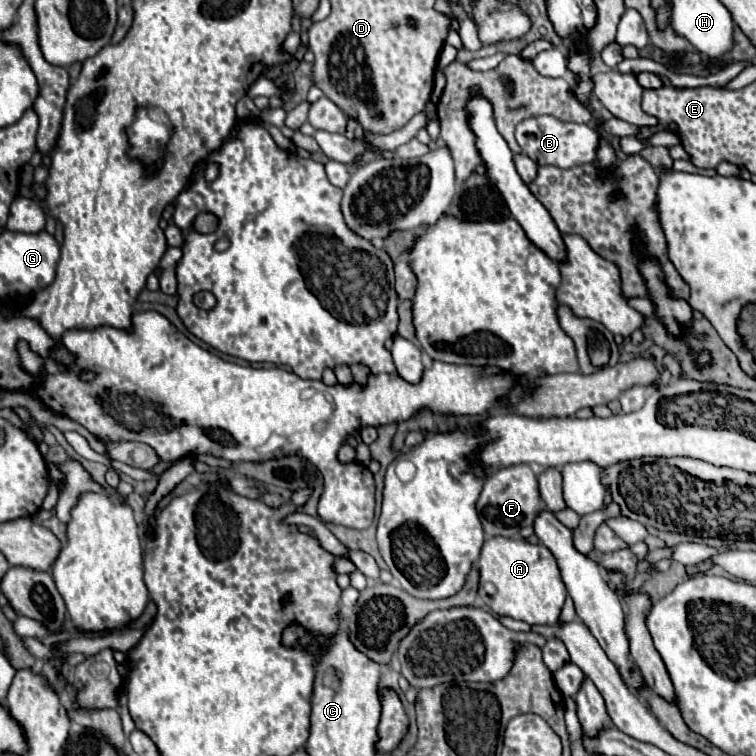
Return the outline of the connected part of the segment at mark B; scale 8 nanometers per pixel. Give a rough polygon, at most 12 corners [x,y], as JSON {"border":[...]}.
{"border":[[528,118],[516,142],[536,164],[572,168],[596,160],[590,124]]}

